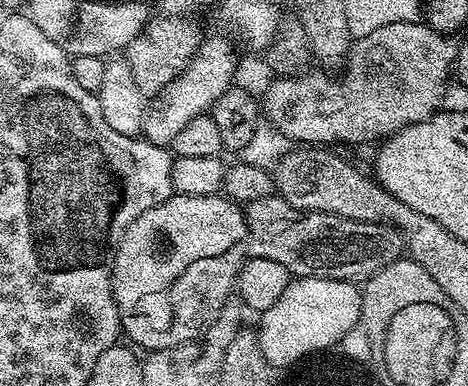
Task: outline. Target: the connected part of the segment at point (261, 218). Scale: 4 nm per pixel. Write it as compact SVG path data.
M279 195L256 199L244 209L244 217L248 220L247 252L253 257L282 263L293 278L321 277L363 283L382 267L402 257L400 232L391 225L362 223L333 213L295 209Z

